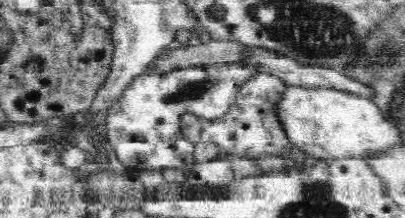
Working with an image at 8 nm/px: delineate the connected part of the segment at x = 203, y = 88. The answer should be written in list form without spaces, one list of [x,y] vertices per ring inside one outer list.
[[[233,64],[193,65],[174,69],[169,73],[143,74],[136,77],[133,83],[123,92],[121,99],[113,105],[108,113],[108,142],[118,161],[126,167],[134,167],[141,171],[156,172],[168,167],[179,170],[187,169],[194,164],[193,154],[189,152],[191,146],[179,131],[179,117],[181,113],[191,112],[200,117],[204,123],[211,123],[220,117],[227,115],[233,105],[234,96],[237,95],[239,85],[255,70],[247,66]]]

